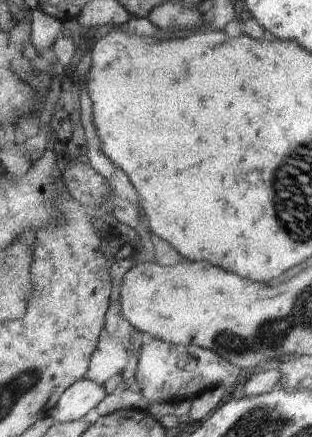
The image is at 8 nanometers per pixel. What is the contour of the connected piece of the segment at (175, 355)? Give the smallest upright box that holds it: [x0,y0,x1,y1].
[137,340,241,402]

